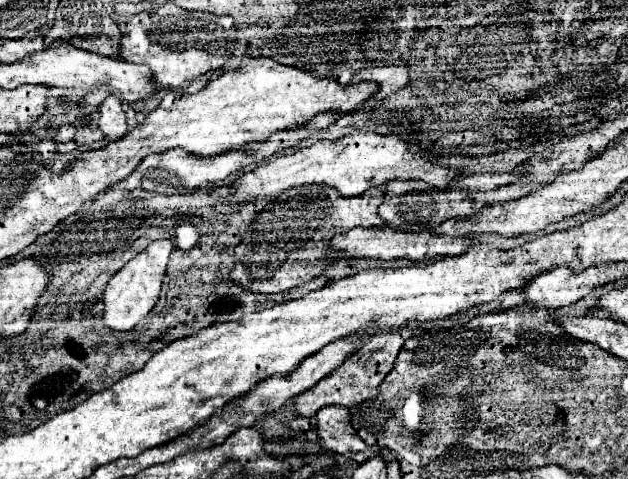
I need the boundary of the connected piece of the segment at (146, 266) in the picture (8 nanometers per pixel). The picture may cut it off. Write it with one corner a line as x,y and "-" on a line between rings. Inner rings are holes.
155,240
141,254
137,254
133,260
129,260
109,280
105,294
103,294
103,322
109,330
117,330
117,332
131,330
153,310
153,306
157,304
159,294
161,294
165,266
167,266
171,252
173,252
171,240

